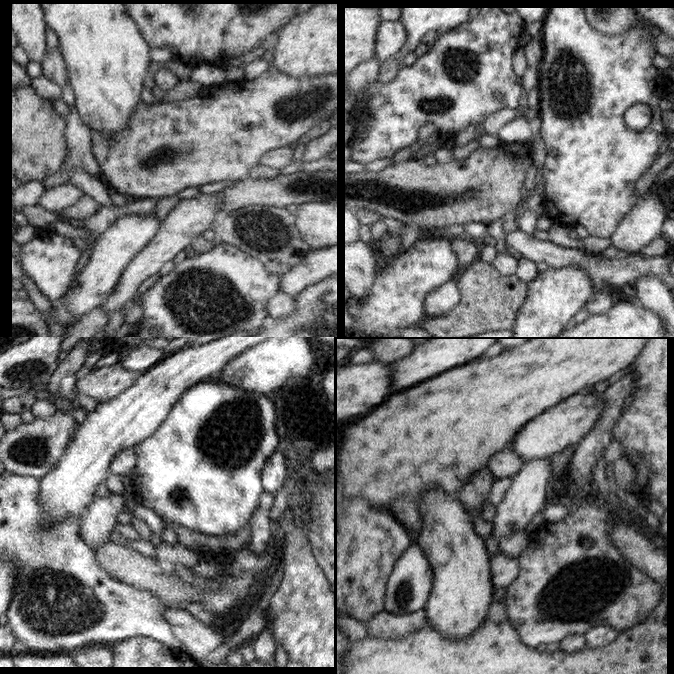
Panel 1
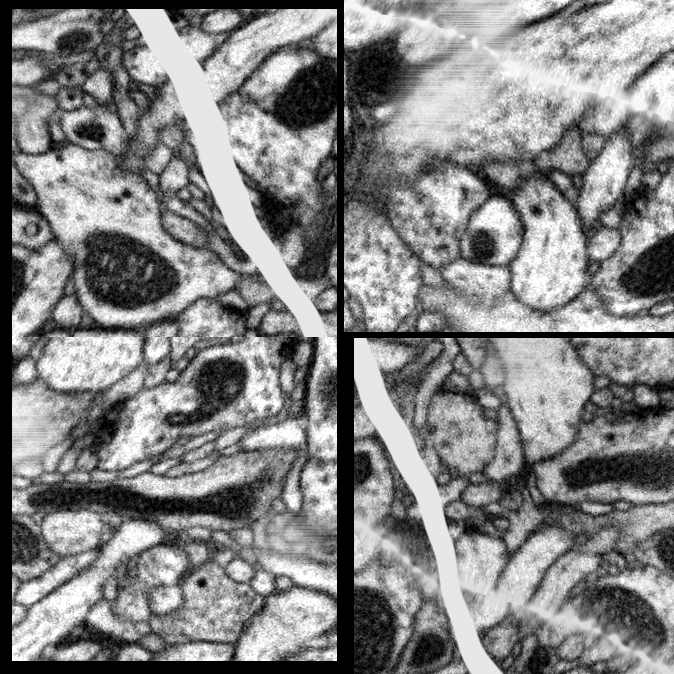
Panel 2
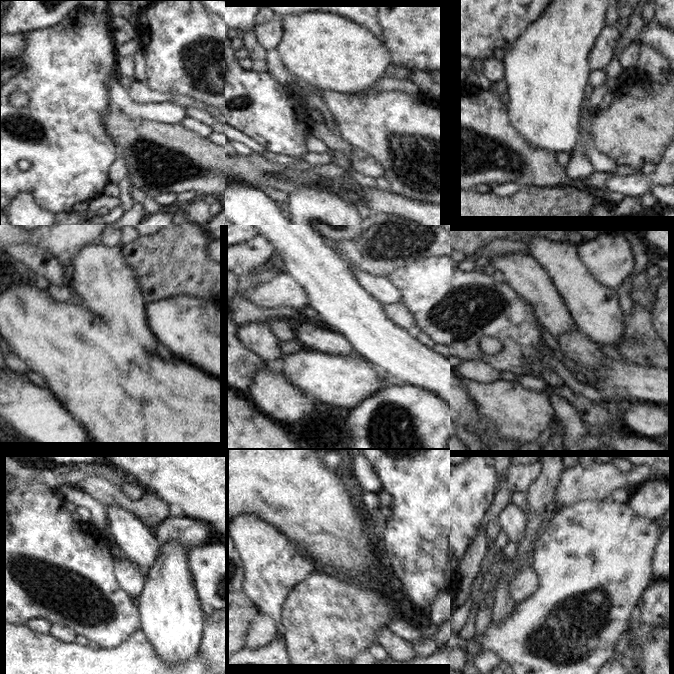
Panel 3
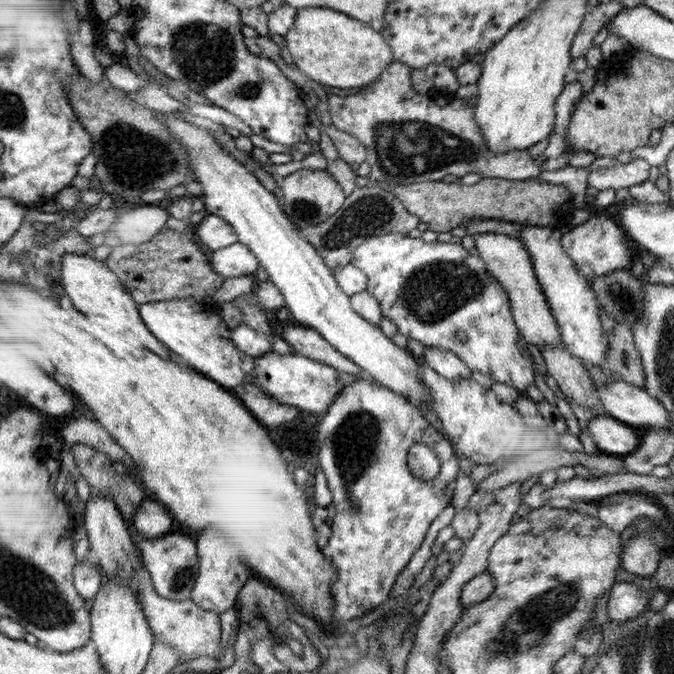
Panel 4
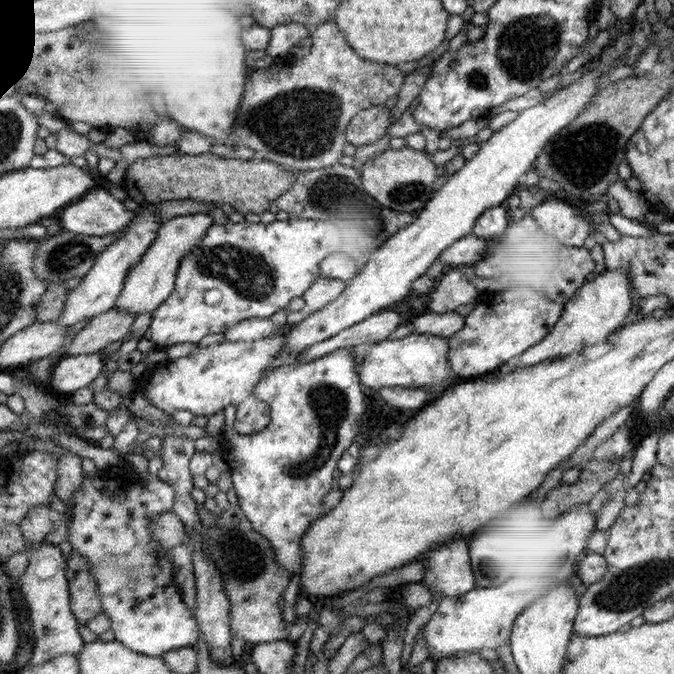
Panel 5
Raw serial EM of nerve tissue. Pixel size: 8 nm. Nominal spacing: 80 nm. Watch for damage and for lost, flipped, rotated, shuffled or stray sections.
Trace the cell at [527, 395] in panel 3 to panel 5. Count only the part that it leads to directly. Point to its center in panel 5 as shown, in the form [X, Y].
[209, 379]

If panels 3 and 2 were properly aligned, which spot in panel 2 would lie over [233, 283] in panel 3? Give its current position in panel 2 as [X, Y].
[153, 618]

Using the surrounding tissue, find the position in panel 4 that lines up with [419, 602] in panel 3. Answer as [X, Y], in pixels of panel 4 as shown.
[338, 612]

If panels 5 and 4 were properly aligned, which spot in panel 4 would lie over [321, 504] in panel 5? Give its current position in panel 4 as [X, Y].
[338, 542]

